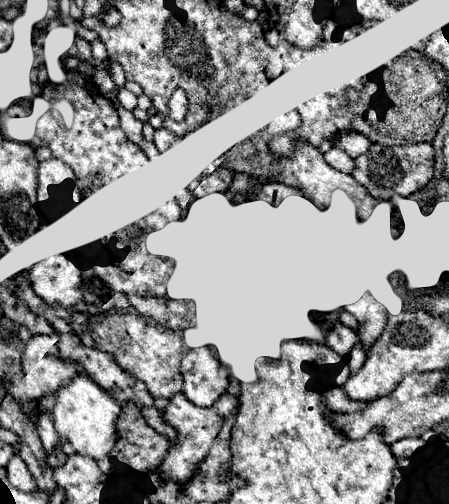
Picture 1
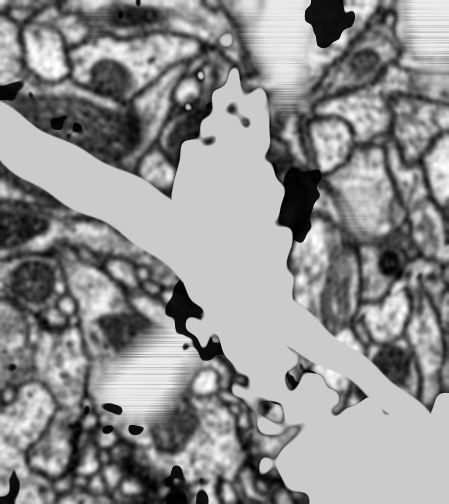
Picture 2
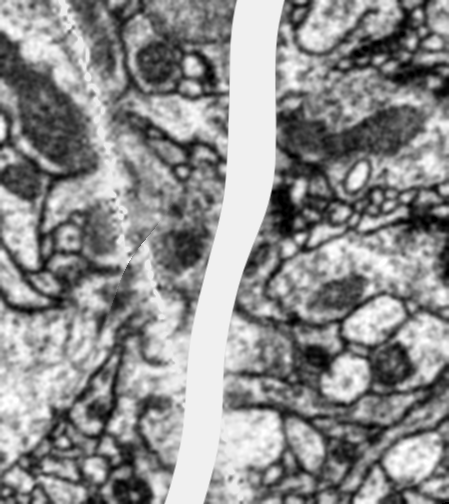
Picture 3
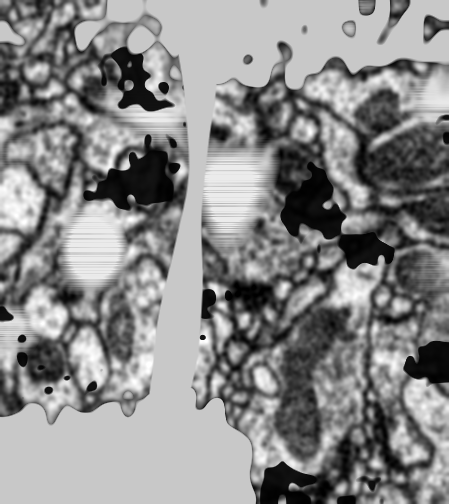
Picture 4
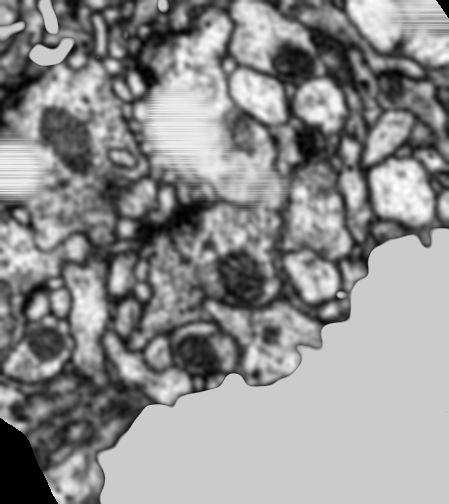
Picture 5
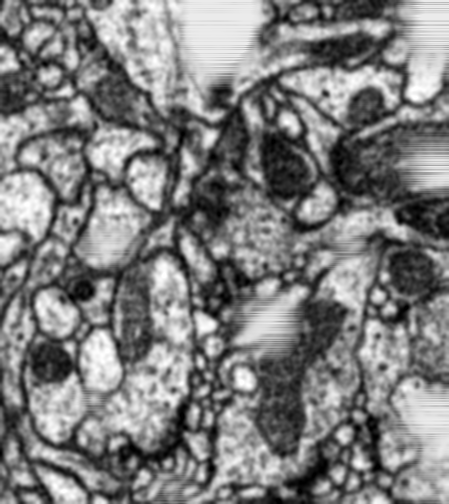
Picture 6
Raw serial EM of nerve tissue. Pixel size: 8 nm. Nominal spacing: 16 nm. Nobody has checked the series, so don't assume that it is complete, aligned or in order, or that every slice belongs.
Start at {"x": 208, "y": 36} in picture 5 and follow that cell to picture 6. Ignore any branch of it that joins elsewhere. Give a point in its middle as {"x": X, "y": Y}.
{"x": 151, "y": 319}

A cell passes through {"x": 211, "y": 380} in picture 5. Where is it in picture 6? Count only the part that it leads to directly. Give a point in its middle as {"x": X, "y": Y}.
{"x": 288, "y": 123}

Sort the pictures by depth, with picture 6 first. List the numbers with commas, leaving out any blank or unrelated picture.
6, 2, 4, 3, 1, 5

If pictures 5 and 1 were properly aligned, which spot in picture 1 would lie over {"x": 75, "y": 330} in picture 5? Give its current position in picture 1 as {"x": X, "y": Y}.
{"x": 359, "y": 188}

